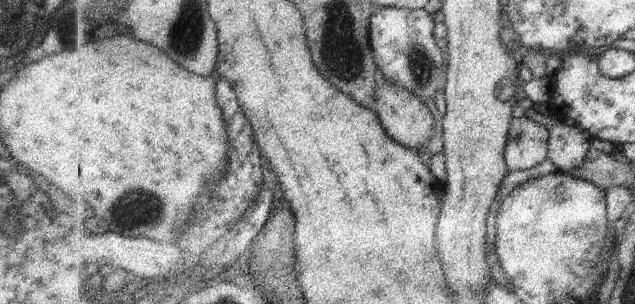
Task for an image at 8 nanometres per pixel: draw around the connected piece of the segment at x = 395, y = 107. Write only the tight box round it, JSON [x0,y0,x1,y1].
[373,63,436,149]

